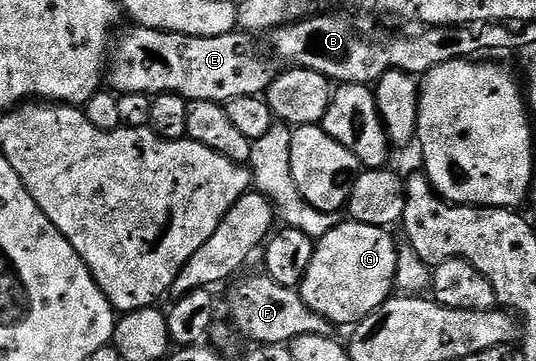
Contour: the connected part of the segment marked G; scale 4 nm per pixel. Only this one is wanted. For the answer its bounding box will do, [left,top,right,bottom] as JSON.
[300,221,398,325]

